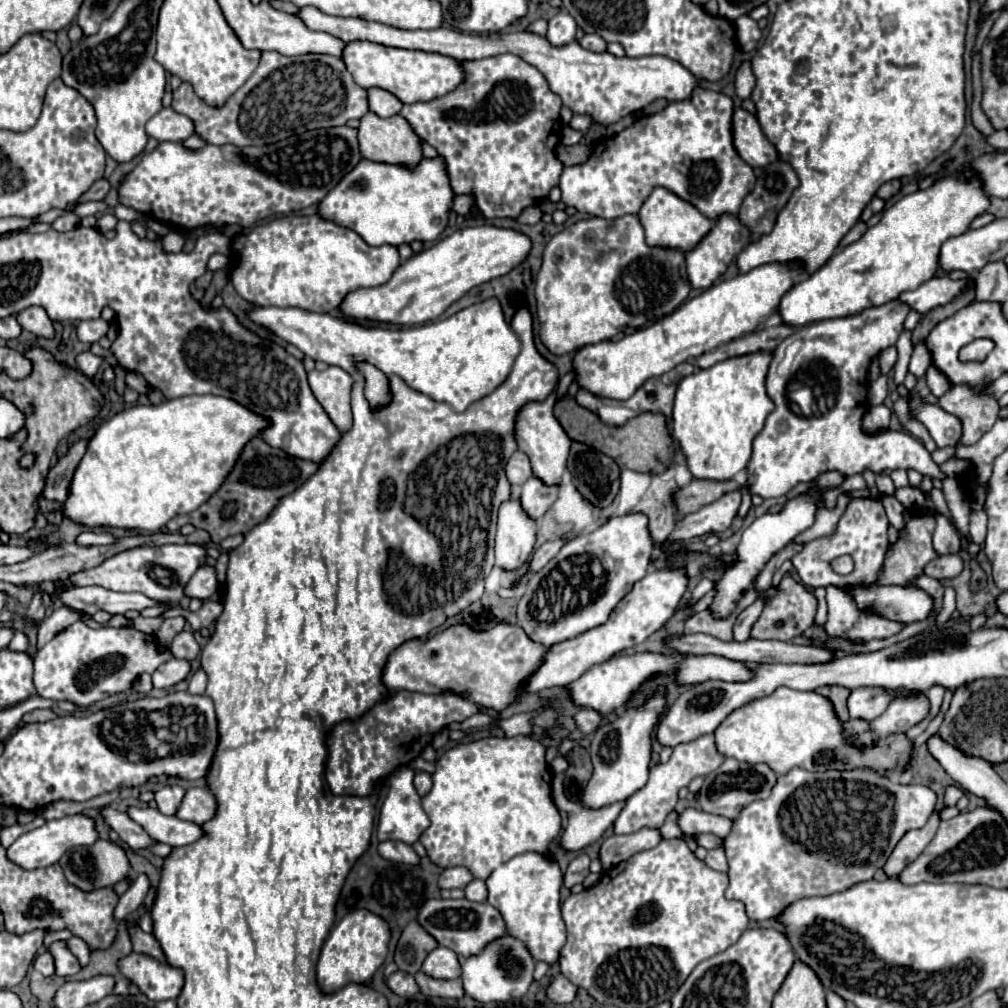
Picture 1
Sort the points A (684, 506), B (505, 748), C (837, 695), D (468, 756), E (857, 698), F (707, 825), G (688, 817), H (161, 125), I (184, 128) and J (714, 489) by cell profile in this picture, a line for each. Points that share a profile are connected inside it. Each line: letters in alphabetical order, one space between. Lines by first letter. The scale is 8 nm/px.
A J
B D
C
E
F G
H I

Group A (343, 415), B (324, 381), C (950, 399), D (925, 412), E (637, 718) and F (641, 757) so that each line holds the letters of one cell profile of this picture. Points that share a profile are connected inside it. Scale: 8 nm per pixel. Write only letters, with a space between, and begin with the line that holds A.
A B
C
D
E F

